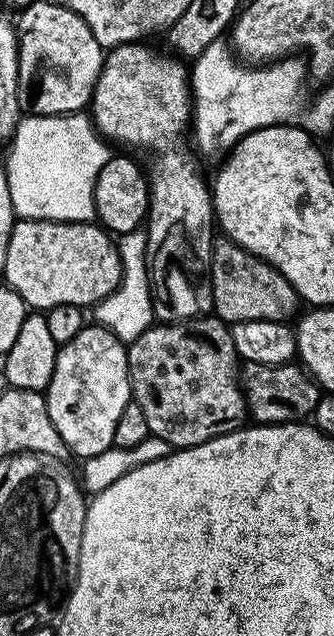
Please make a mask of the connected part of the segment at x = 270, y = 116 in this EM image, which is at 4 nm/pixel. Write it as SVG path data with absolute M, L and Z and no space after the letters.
M223 39L205 47L205 51L194 58L189 72L193 98L193 145L204 158L222 158L235 148L242 137L253 131L294 122L299 113L303 80L309 77L304 62L299 59L248 67L237 60L232 46Z

